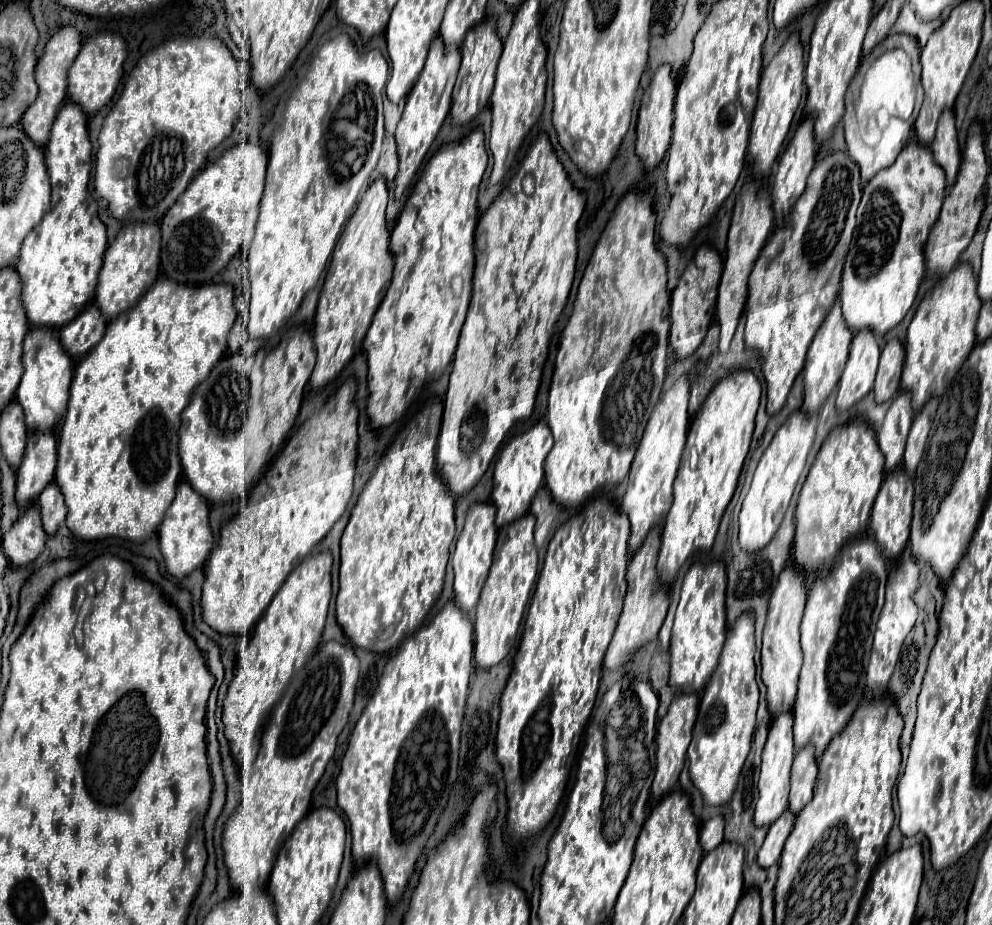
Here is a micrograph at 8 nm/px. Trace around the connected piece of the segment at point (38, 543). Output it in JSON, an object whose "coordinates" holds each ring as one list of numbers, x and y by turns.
{"coordinates":[[39,507,25,509,19,519,13,523,13,527,3,533,3,553,9,559,11,567,25,567,33,563,45,549,47,533,41,523]]}

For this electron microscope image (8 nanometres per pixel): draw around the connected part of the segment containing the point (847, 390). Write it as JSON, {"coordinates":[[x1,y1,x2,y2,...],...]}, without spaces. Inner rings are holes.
{"coordinates":[[859,331,853,337,849,361,839,381,839,393,837,393,839,411,851,409,873,389,879,355,881,355,881,349,875,341,873,331]]}

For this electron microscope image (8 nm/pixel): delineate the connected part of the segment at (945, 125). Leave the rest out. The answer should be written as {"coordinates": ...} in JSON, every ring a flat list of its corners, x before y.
{"coordinates":[[945,109,939,125,935,141,931,143,931,151,935,161,945,169,947,173,947,187,951,187,957,179,959,165,961,165,961,149,957,141,957,127,955,127,955,115,951,109]]}

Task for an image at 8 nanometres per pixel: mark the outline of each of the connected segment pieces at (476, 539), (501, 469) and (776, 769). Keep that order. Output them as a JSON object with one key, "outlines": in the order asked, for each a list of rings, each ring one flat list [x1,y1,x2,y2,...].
{"outlines":[[[475,503,465,519,465,527,457,539,455,553,451,555,453,569,455,569,455,603,465,613,473,613,477,607,477,599,481,593,481,587,487,579,491,561,493,561,493,549,497,541,497,527,495,527,495,507,493,503]],[[539,421,533,429,511,439,503,447,499,461,495,463,493,493,491,493,491,499,497,507,497,527,513,523,515,519,519,519,521,515,525,515,529,511,529,505,531,505,537,489,543,483,543,463,545,463,545,457,551,451,551,447,553,447,553,435,545,421]],[[783,713,773,719,767,745,763,749,763,763,761,763,761,777,759,777,759,801,755,805,755,815,753,823,757,827,769,827,781,811,787,809,787,797,789,797,789,773,791,773,791,763,795,757,793,749,793,715]]]}

